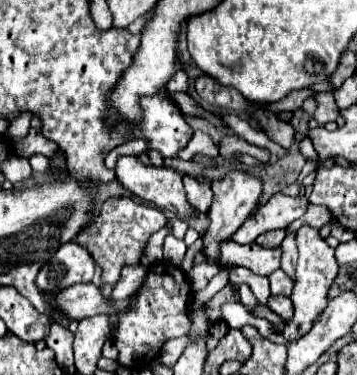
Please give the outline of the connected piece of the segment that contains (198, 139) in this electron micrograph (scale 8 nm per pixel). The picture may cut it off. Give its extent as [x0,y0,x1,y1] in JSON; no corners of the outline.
[177,130,219,160]

